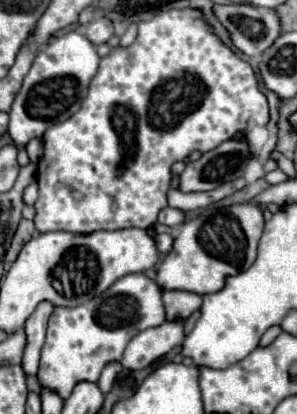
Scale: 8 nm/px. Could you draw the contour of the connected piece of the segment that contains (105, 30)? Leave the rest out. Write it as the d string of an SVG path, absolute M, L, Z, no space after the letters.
M98 17L98 19L94 19L92 23L88 23L88 25L86 25L84 35L86 35L94 45L106 43L106 41L114 35L112 21L110 21L108 17Z

